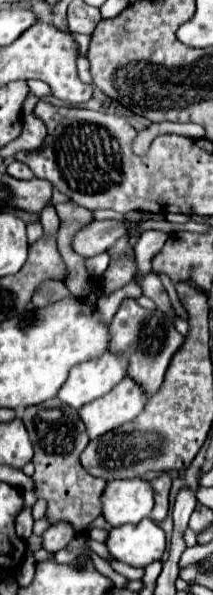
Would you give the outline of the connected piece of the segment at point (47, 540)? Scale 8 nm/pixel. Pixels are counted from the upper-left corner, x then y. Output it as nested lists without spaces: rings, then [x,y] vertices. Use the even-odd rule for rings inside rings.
[[[58,523],[42,535],[42,547],[50,553],[56,553],[56,551],[64,549],[72,539],[74,539],[74,529],[66,523]]]

